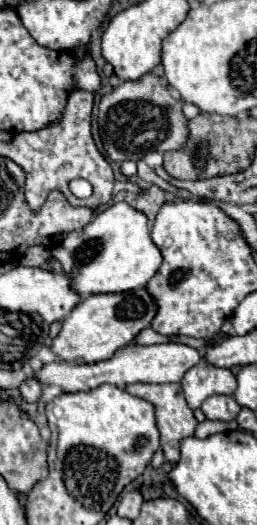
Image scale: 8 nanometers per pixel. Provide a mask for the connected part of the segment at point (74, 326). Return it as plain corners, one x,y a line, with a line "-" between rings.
146,289
126,291
124,295
88,295
62,321
60,333
52,339
50,349
68,363
98,363
110,359
116,349
126,347
156,315
156,305

